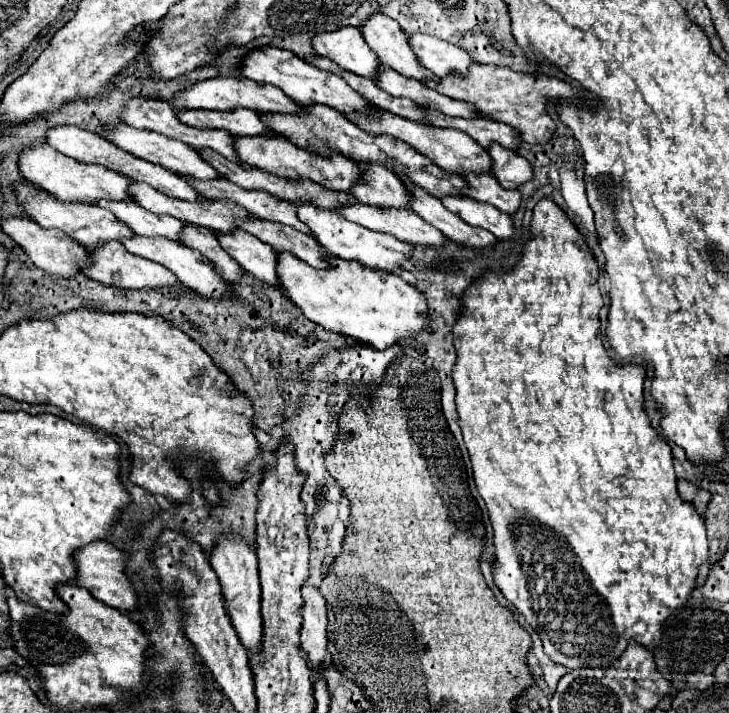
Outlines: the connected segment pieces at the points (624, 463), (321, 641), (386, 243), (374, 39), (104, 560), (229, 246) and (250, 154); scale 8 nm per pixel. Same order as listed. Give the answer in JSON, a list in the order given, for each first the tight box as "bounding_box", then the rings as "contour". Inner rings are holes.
[{"bounding_box":[452,197,708,669],"contour":[[[548,197],[540,199],[532,213],[530,223],[532,239],[526,241],[522,259],[508,273],[488,271],[478,281],[468,285],[462,293],[462,307],[456,323],[452,325],[454,347],[456,347],[456,365],[452,379],[456,385],[456,411],[458,425],[468,447],[472,461],[474,483],[482,495],[490,525],[494,529],[494,549],[496,559],[492,565],[492,575],[496,587],[504,593],[508,601],[526,617],[530,627],[540,635],[544,653],[558,665],[566,669],[580,669],[584,665],[608,667],[624,649],[628,641],[634,639],[640,645],[652,649],[660,641],[660,629],[664,621],[690,597],[694,589],[698,567],[708,561],[708,541],[704,519],[698,515],[692,503],[682,501],[676,489],[676,473],[672,465],[672,451],[666,441],[658,437],[650,425],[650,417],[644,409],[644,379],[646,365],[628,363],[618,365],[610,359],[608,351],[602,345],[598,311],[602,307],[602,295],[598,291],[598,265],[586,243],[586,237],[578,227],[566,217],[566,213]]]},{"bounding_box":[300,583,330,671],"contour":[[[310,583],[302,585],[302,597],[304,597],[304,609],[302,609],[302,631],[300,631],[300,645],[308,653],[308,665],[318,671],[320,665],[330,663],[330,653],[326,649],[328,637],[326,637],[326,599],[320,595],[316,587]]]},{"bounding_box":[296,203,412,271],"contour":[[[298,203],[296,205],[296,213],[298,219],[308,225],[308,229],[312,229],[312,237],[324,247],[328,249],[330,255],[336,255],[340,259],[356,259],[362,265],[368,265],[372,269],[384,269],[384,271],[392,271],[392,267],[402,267],[402,263],[406,263],[410,259],[410,251],[412,245],[398,241],[396,237],[390,237],[386,233],[376,233],[370,229],[364,229],[362,225],[356,225],[344,217],[340,217],[338,211],[330,211],[330,209],[322,209],[316,207],[312,203]]]},{"bounding_box":[360,13,438,81],"contour":[[[374,13],[370,19],[364,19],[360,23],[360,31],[368,47],[378,55],[384,65],[420,81],[424,81],[426,77],[438,79],[436,75],[430,75],[426,69],[420,69],[420,65],[416,65],[416,57],[412,57],[406,33],[388,15]]]},{"bounding_box":[74,541,136,611],"contour":[[[92,541],[84,545],[82,549],[76,551],[74,563],[76,563],[76,579],[74,583],[88,589],[94,599],[106,603],[108,607],[114,607],[118,611],[134,611],[136,597],[132,591],[130,579],[124,575],[124,565],[126,565],[126,555],[116,549],[112,543],[106,541]]]},{"bounding_box":[216,229,280,287],"contour":[[[232,229],[230,233],[216,233],[220,247],[248,273],[260,281],[268,281],[280,287],[276,277],[276,253],[270,245],[252,237],[244,229]]]},{"bounding_box":[234,135,360,191],"contour":[[[276,135],[274,137],[234,137],[234,149],[238,153],[238,157],[254,167],[266,169],[274,175],[286,177],[286,179],[298,179],[298,177],[306,177],[314,183],[320,183],[332,191],[350,191],[350,187],[356,183],[356,179],[360,177],[360,169],[358,165],[348,159],[348,157],[340,157],[340,153],[332,153],[330,157],[322,157],[318,153],[312,153],[308,149],[302,149],[298,145],[294,145],[288,137],[284,135]]]}]

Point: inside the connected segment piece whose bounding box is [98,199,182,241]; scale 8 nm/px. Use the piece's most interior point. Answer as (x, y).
(139, 220)

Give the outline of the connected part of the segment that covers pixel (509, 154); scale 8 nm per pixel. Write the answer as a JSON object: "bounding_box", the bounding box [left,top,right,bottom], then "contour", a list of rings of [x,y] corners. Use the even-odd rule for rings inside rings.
{"bounding_box":[488,145,532,189],"contour":[[[490,145],[488,153],[492,157],[492,175],[504,189],[516,189],[518,185],[532,179],[532,169],[516,151],[508,151],[502,145]]]}

